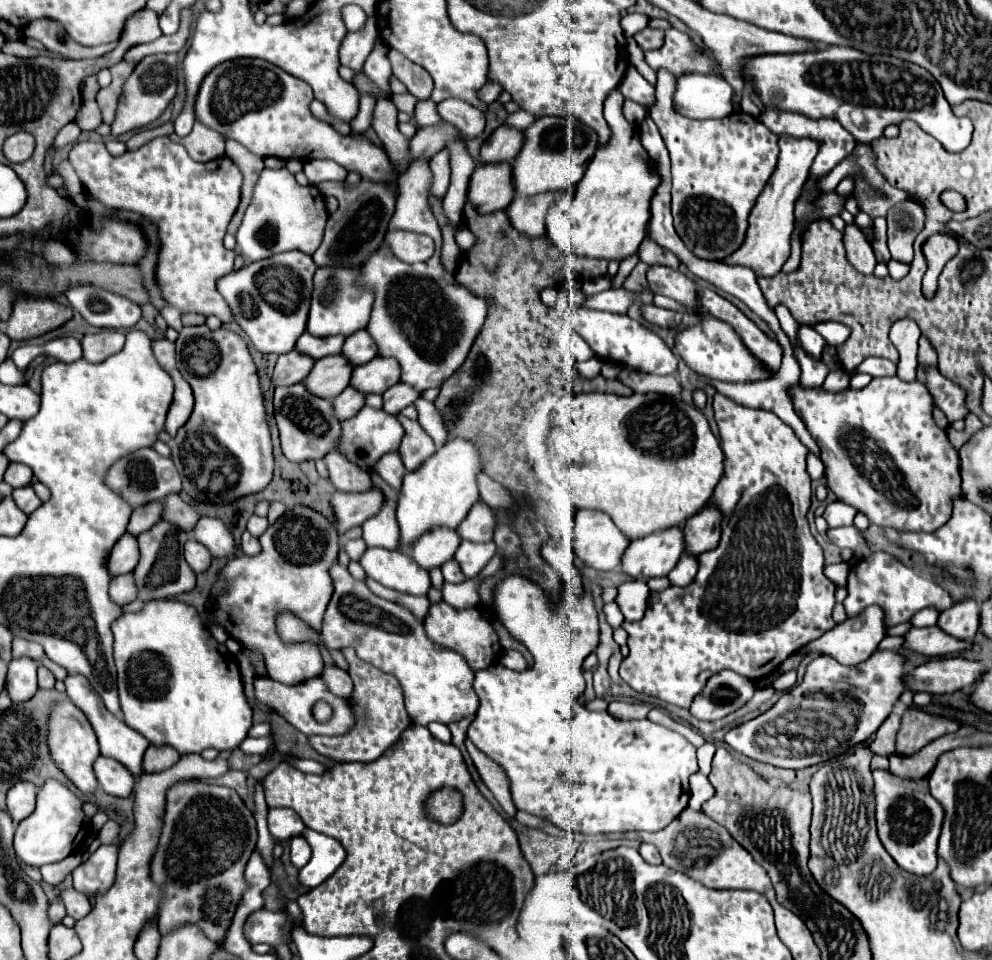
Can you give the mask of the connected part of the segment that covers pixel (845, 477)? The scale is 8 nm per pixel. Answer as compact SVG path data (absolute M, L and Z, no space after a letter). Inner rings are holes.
M874 377L870 381L870 385L866 385L864 389L846 389L840 393L828 393L818 389L802 389L800 385L796 385L792 389L792 397L794 397L794 407L798 417L804 421L806 429L810 431L810 435L814 437L814 441L820 447L820 457L822 463L826 467L824 477L826 477L826 485L828 489L836 495L836 499L856 507L860 513L864 513L870 523L878 525L878 527L890 527L896 531L924 531L924 533L932 533L934 529L940 529L940 525L944 525L948 521L948 517L952 517L952 501L960 495L960 459L958 459L958 451L956 447L948 441L948 435L944 429L940 429L934 419L932 419L932 395L928 393L926 385L920 381L912 381L912 383L904 383L898 377Z

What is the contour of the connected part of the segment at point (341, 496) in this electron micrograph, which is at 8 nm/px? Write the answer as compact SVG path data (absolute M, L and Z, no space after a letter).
M372 487L364 493L340 493L332 495L332 507L336 513L336 529L342 535L350 527L362 525L366 519L374 517L384 503L384 493L378 487Z

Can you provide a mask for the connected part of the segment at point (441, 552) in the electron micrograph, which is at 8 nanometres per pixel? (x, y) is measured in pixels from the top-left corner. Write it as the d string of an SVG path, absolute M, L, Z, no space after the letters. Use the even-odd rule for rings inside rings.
M434 529L424 533L410 549L410 557L426 571L442 567L450 561L460 545L460 537L454 529Z

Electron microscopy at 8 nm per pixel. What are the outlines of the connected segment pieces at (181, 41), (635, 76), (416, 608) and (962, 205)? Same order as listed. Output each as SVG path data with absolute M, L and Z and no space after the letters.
M184 9L178 33L174 33L170 37L166 37L166 35L158 37L156 41L148 43L148 49L152 47L152 53L178 53L186 45L186 39L190 37L190 27L192 27L192 11Z
M630 67L624 81L620 83L620 91L626 99L632 99L644 107L652 107L652 101L656 97L656 89L652 83L648 83L644 77L640 77L640 73Z
M366 579L366 585L368 585L370 591L376 593L378 597L388 599L388 601L392 601L392 603L398 603L398 605L406 607L416 619L420 619L420 621L426 619L428 609L430 609L428 597L412 597L412 595L404 595L404 593L392 591L392 589L388 589L388 587L382 587L380 583L376 583L376 581L372 581L372 579Z
M945 191L941 194L940 199L942 203L949 209L957 212L962 212L966 208L966 201L964 197L955 191Z

